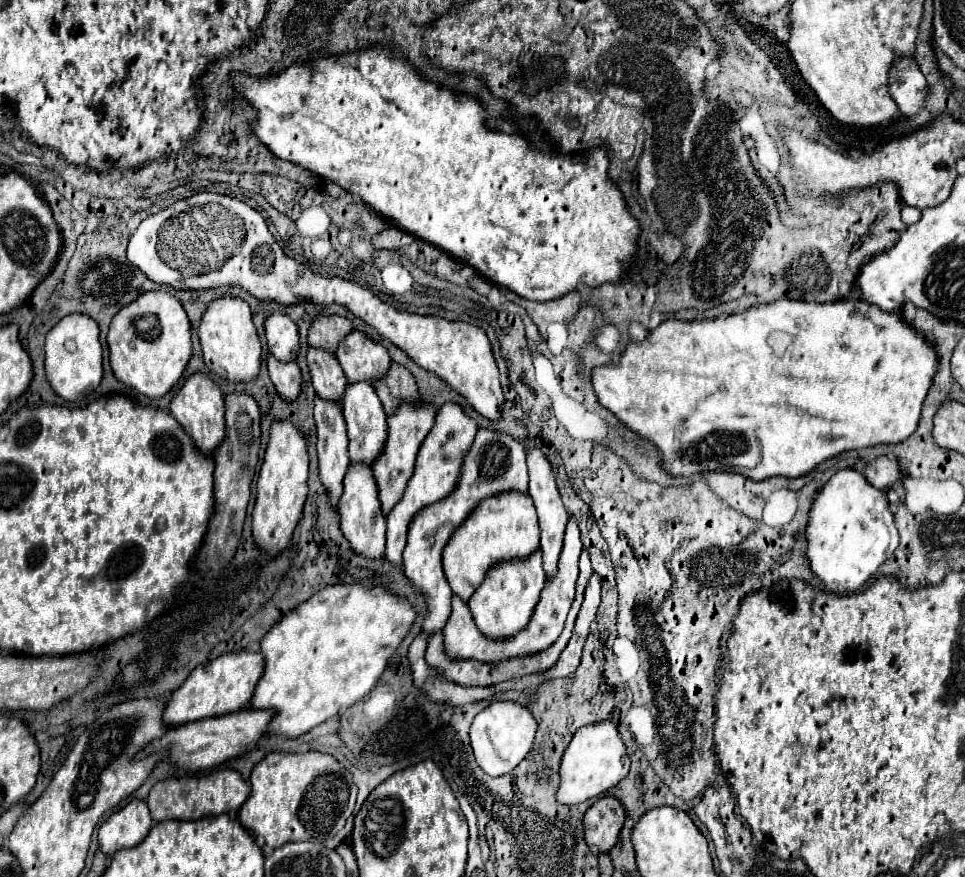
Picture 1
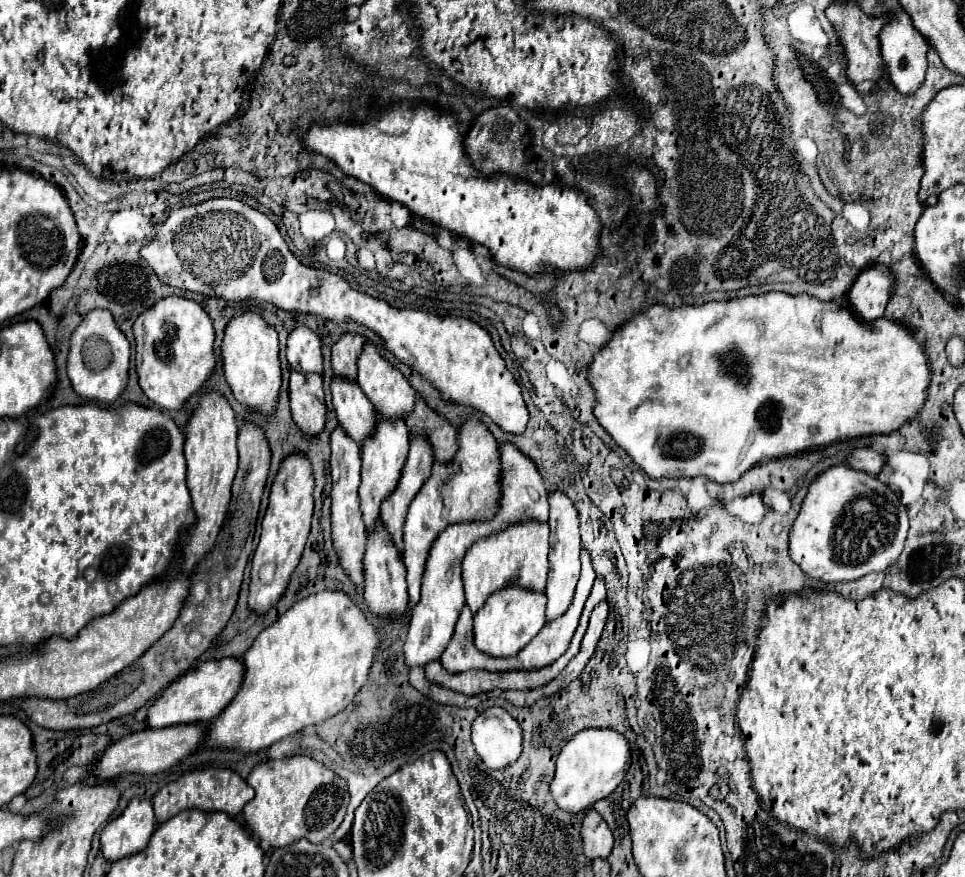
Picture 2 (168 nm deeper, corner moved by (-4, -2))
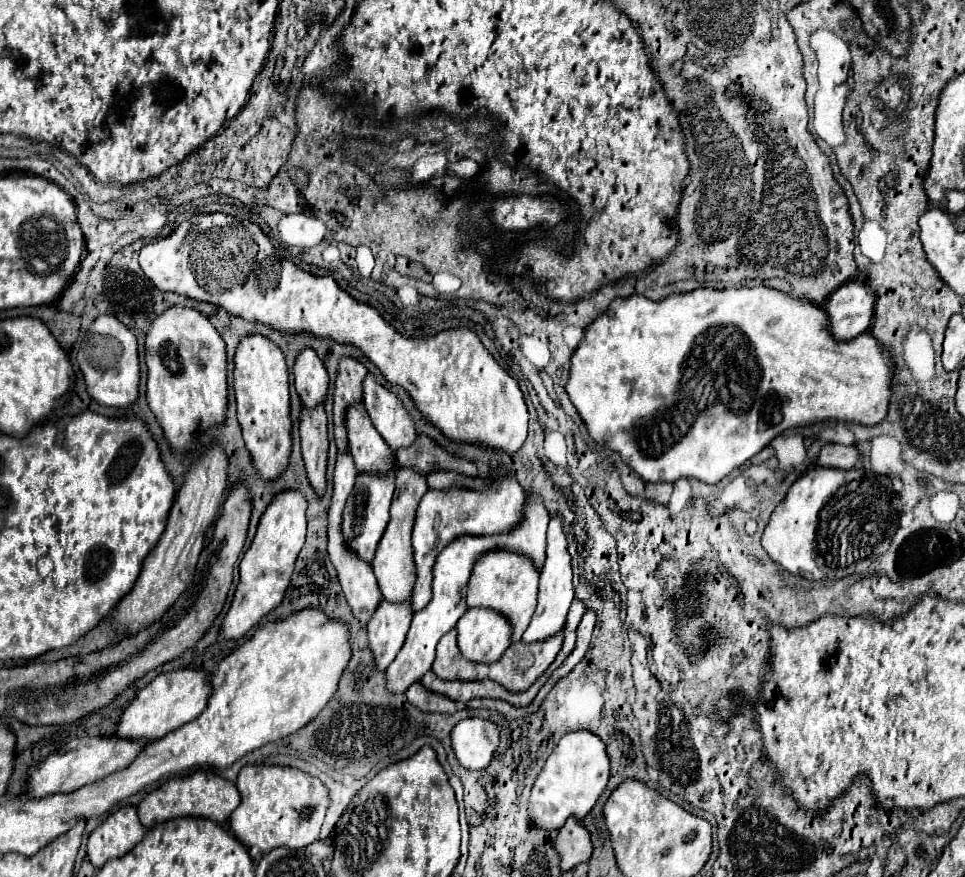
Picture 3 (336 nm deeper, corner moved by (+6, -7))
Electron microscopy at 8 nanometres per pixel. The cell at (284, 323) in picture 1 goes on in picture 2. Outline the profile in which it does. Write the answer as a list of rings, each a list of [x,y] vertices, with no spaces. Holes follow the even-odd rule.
[[[298,326],[288,336],[286,358],[296,372],[324,372],[324,358],[320,336],[308,330],[306,326]]]

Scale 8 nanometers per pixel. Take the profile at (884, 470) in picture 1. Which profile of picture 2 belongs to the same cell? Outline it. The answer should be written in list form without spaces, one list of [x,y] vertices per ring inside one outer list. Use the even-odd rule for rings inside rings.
[[[856,448],[850,456],[848,462],[854,470],[862,470],[868,474],[878,474],[880,468],[884,466],[884,456],[872,448]]]

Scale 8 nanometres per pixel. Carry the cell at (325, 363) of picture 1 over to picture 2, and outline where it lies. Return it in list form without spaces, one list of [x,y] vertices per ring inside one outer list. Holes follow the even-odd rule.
[[[334,378],[332,382],[332,402],[340,420],[340,428],[362,446],[374,434],[376,428],[376,408],[362,394],[356,382]]]

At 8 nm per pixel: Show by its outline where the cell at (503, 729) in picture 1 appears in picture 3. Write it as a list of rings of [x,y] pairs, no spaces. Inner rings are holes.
[[[464,719],[452,729],[452,747],[462,767],[484,769],[500,743],[498,725],[488,719]]]

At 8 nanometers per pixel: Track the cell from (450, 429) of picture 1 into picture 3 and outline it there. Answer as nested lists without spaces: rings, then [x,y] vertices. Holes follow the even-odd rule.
[[[498,467],[496,471],[498,471],[496,475],[488,475],[488,483],[484,489],[460,489],[460,487],[452,487],[446,491],[428,489],[426,495],[422,497],[416,509],[412,529],[412,549],[416,567],[416,583],[410,597],[412,611],[420,611],[430,601],[430,571],[434,559],[438,557],[442,547],[446,547],[446,543],[454,541],[460,535],[506,533],[522,517],[524,489],[506,467]]]

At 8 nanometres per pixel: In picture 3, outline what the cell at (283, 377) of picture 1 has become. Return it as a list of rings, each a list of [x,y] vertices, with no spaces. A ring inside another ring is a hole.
[[[300,405],[300,447],[308,479],[318,493],[326,487],[326,453],[328,453],[328,421],[322,405],[308,409]]]

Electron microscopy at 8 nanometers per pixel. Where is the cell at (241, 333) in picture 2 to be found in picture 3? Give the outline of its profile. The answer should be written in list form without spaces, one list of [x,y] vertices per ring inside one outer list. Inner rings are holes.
[[[244,335],[234,353],[234,395],[238,423],[260,477],[274,479],[288,465],[290,455],[290,395],[288,369],[282,351],[264,335]]]

